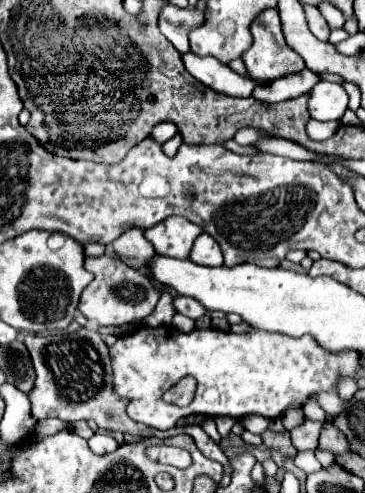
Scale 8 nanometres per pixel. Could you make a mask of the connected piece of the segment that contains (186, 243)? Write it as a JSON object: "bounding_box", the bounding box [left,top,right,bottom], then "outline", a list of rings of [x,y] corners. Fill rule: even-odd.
{"bounding_box":[144,215,202,259],"outline":[[[172,215],[144,231],[146,239],[150,239],[150,243],[154,245],[156,253],[176,259],[188,259],[190,249],[200,233],[202,229],[196,223],[190,223],[188,219],[178,215]]]}

